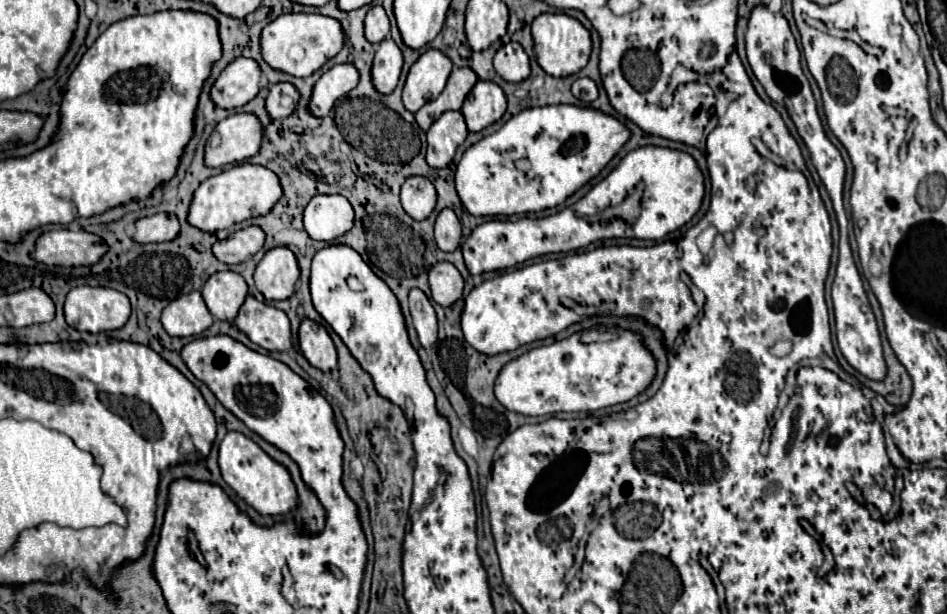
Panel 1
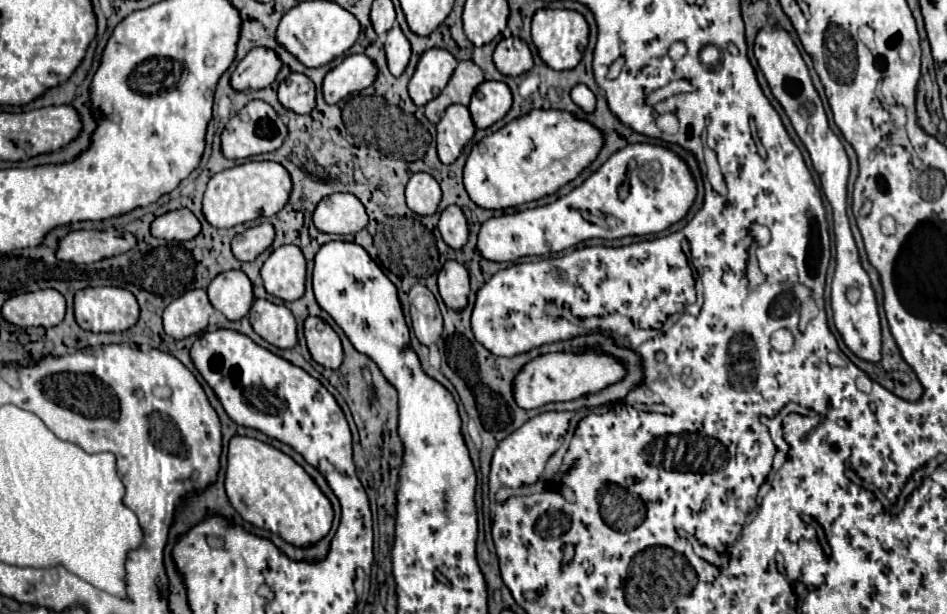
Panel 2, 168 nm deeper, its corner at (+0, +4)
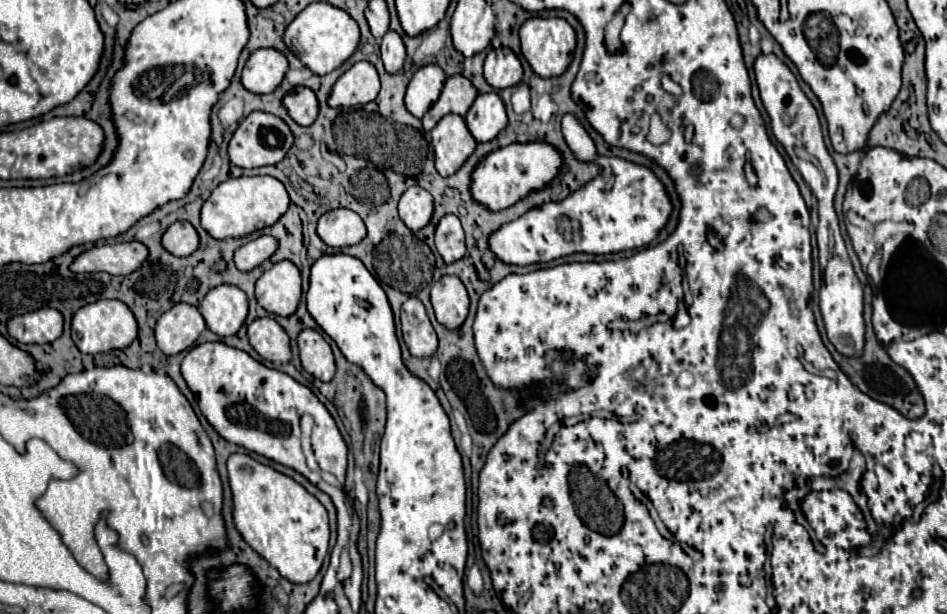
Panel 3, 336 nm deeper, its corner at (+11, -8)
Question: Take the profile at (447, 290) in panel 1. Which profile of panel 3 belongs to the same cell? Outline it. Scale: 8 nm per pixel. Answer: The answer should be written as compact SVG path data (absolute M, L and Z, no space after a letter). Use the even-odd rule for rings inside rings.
M443 275L431 287L431 303L435 317L447 329L457 329L463 325L469 313L469 295L459 277Z

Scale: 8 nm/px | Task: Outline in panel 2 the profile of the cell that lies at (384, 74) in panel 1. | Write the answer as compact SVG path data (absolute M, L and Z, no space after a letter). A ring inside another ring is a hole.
M396 23L396 27L392 27L392 31L388 31L384 49L386 49L386 57L388 57L388 67L390 67L392 75L398 77L406 69L410 55L412 55L410 41L406 39L406 35L402 33L398 23Z

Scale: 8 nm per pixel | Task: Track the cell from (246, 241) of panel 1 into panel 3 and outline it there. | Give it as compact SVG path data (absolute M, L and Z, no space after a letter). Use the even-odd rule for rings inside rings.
M261 235L241 245L235 251L235 265L239 271L251 271L259 267L263 261L267 261L275 253L275 249L277 249L277 239L269 235Z

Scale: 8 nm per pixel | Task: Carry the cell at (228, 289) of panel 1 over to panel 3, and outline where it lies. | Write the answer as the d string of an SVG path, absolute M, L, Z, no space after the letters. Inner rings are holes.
M219 285L203 297L199 311L215 335L235 335L247 317L247 297L239 287Z

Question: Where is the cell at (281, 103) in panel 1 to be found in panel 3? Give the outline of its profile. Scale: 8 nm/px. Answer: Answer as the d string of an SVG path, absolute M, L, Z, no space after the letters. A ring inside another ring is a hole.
M295 87L291 93L285 95L283 107L287 109L289 117L299 123L299 125L311 125L317 119L319 107L317 107L317 97L311 89L307 87Z

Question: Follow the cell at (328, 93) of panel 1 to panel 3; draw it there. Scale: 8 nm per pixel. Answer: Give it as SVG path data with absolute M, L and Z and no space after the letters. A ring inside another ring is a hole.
M359 61L347 69L331 87L329 107L355 107L373 101L379 93L379 75L369 61Z

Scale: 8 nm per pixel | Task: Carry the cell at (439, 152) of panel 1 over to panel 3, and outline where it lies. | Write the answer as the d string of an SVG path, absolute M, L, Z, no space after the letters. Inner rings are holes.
M445 115L431 131L431 143L435 149L435 169L441 177L453 175L465 159L473 153L477 141L465 127L463 117Z

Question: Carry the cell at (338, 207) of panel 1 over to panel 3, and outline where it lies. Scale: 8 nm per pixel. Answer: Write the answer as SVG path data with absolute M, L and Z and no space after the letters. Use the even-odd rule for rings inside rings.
M331 209L321 215L317 223L317 235L331 247L357 245L365 235L361 217L351 209Z

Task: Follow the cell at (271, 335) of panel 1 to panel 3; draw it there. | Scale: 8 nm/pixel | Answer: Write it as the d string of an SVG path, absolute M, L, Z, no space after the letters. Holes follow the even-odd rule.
M255 319L247 325L247 337L251 347L267 361L271 363L287 363L291 361L291 349L289 349L289 335L283 331L283 327L271 319Z

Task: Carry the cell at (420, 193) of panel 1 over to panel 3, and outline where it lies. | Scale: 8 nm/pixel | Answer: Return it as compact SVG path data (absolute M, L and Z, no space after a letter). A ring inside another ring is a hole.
M409 187L399 199L399 217L411 229L423 229L433 215L433 197L423 187Z

